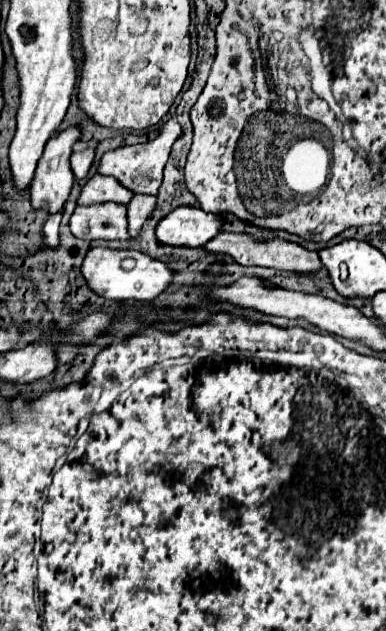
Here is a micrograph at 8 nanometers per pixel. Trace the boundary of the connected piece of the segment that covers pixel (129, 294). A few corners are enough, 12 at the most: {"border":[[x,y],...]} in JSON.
{"border":[[92,247],[80,273],[96,295],[152,301],[166,263],[136,249]]}

